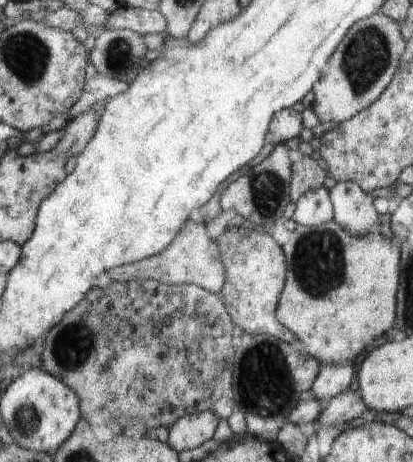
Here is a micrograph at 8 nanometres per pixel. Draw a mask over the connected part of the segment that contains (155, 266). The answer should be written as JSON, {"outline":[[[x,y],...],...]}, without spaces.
{"outline":[[[202,218],[187,221],[180,230],[172,244],[160,252],[132,265],[125,265],[108,270],[108,275],[114,282],[127,282],[128,280],[158,280],[167,284],[194,284],[208,289],[212,293],[222,293],[227,283],[227,269],[221,260],[221,251],[216,242],[212,241],[206,231]]]}

